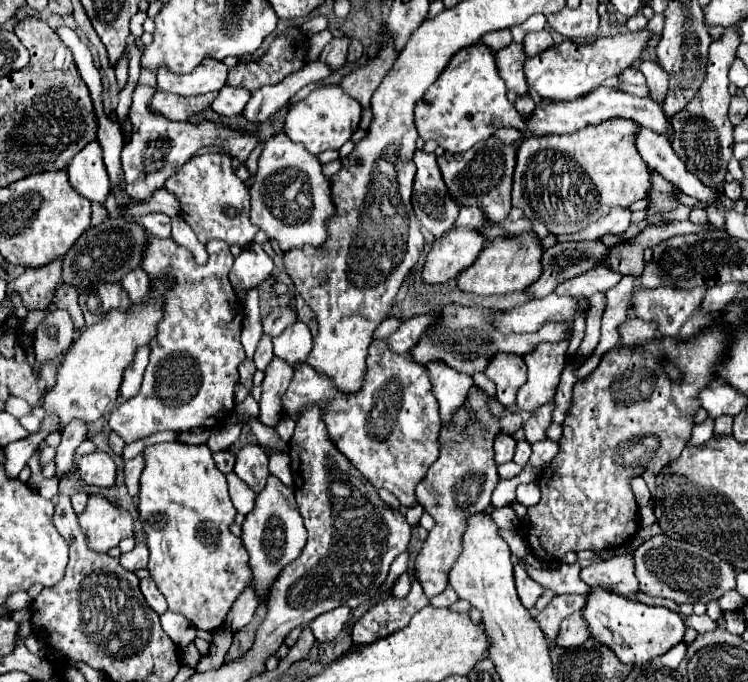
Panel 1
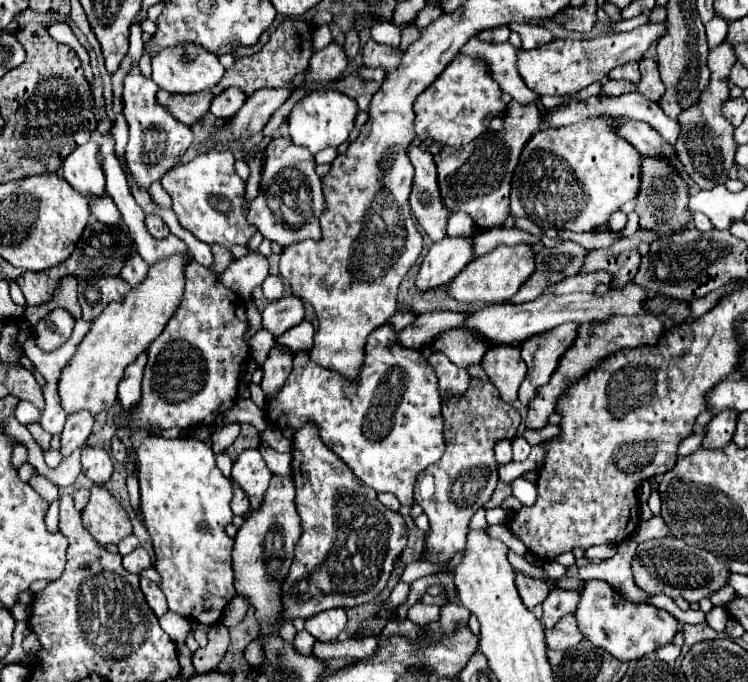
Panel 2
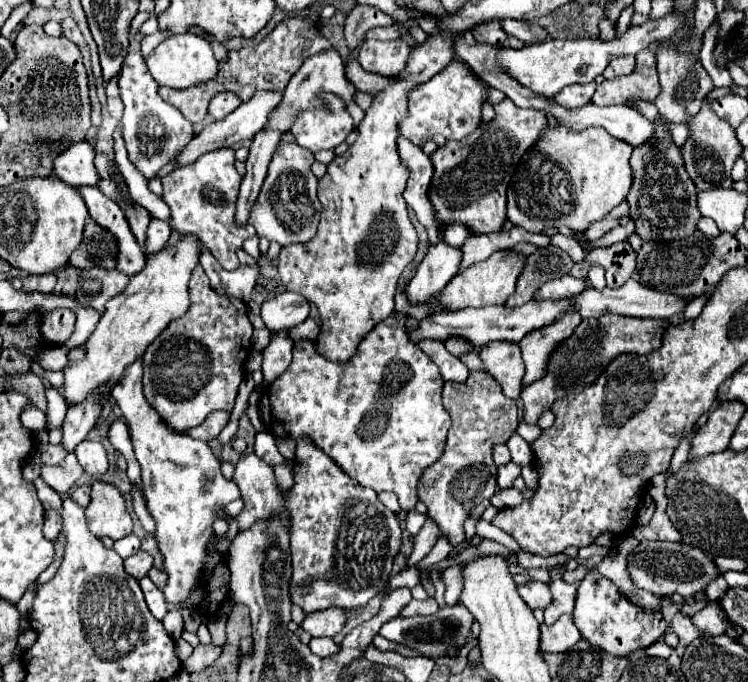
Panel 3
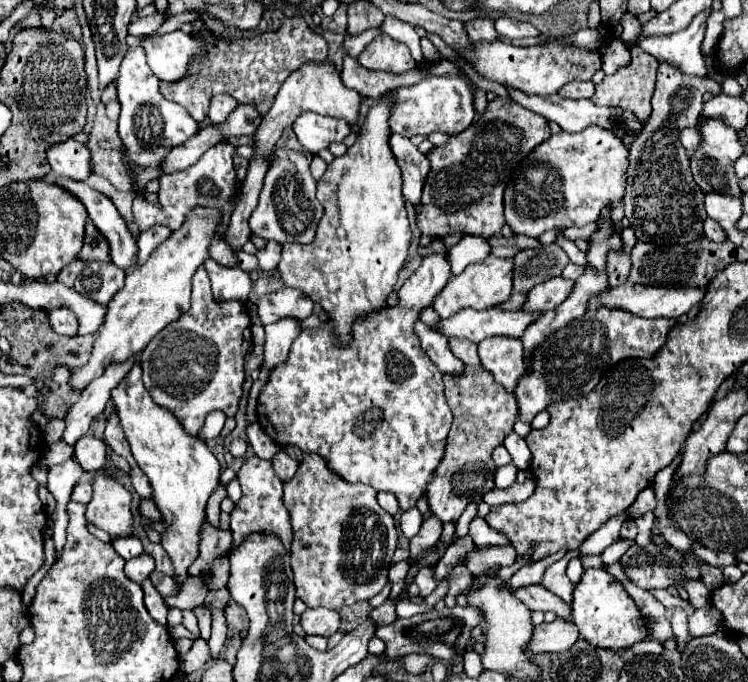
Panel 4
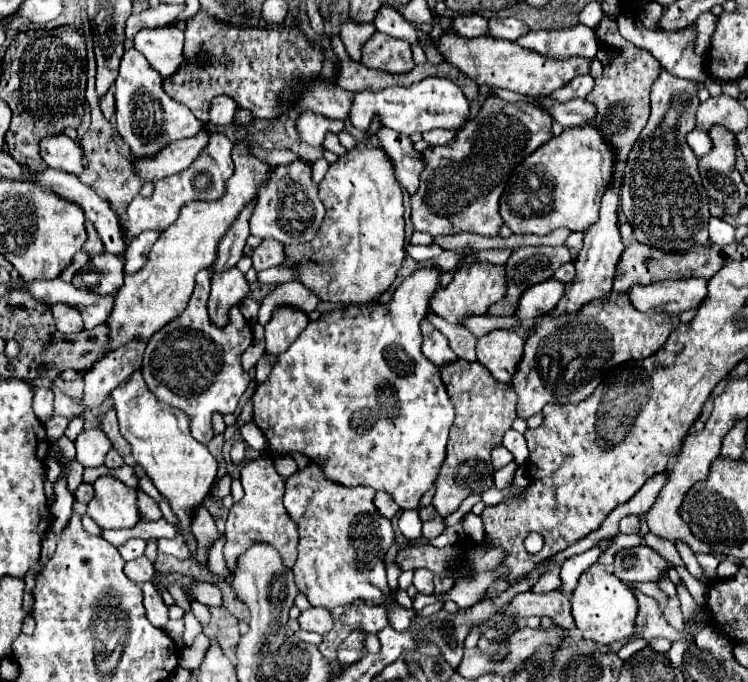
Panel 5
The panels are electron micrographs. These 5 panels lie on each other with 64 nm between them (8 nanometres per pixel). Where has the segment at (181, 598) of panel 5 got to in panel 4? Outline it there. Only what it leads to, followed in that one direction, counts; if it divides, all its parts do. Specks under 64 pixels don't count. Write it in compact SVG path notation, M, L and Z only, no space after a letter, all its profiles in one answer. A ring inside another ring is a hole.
M156 569L151 574L150 580L158 592L160 592L163 597L177 595L178 590L176 588L176 583L174 582L174 576L170 576L170 578L162 578L162 576L166 576L166 574L157 571ZM156 575L159 575L160 578L156 578Z

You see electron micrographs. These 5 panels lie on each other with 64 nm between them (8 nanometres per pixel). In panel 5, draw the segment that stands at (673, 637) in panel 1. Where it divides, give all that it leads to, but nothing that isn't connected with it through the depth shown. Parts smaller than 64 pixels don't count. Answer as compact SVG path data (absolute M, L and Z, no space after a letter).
M592 564L580 576L578 586L572 592L572 616L576 628L582 632L586 640L610 646L612 642L622 642L632 638L636 634L636 614L638 614L638 604L628 584L620 582L620 578L606 572L602 564Z

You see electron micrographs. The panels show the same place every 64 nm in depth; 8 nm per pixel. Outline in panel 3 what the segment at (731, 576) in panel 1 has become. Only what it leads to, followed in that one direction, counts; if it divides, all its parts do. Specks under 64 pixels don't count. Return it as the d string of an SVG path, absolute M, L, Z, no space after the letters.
M640 542L628 556L628 570L638 588L656 596L680 594L684 598L694 598L696 594L706 592L708 584L722 574L712 562L712 554L686 542Z

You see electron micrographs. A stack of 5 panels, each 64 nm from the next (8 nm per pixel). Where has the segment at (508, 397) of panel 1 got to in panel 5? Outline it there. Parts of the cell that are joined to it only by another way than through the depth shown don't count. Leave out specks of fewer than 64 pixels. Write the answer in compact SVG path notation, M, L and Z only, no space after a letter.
M494 330L478 340L476 354L478 362L492 372L494 380L510 386L512 374L516 374L516 366L520 364L520 354L524 354L524 338L520 332Z

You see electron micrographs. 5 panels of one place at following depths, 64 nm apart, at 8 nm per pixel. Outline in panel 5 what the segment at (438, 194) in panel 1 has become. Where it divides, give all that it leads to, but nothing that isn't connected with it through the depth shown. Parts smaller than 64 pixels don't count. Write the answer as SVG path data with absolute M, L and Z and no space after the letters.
M382 128L378 132L378 138L380 146L386 150L396 168L398 182L408 190L408 194L414 194L420 188L420 174L424 172L422 154L416 152L412 140L400 132Z

